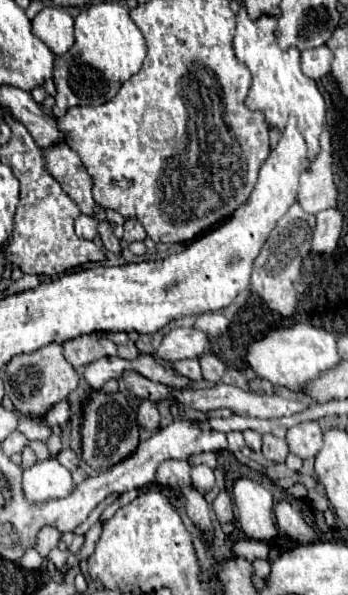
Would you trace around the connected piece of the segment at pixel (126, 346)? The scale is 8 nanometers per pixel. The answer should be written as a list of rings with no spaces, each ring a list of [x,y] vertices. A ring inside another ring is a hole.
[[[105,331],[79,335],[63,343],[63,351],[65,359],[69,359],[69,363],[73,363],[75,369],[101,357],[133,359],[133,355],[139,355],[135,343],[127,337],[127,333],[105,333]]]

